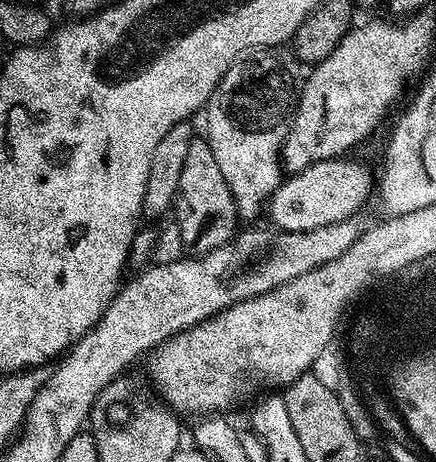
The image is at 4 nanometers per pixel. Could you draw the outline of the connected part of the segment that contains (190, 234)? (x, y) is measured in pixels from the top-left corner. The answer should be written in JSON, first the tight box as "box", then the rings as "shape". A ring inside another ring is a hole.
{"box":[173,139,237,251],"shape":[[[193,139],[189,143],[189,151],[185,154],[185,165],[181,167],[179,195],[175,198],[173,209],[176,214],[179,212],[183,216],[183,221],[180,220],[178,226],[184,242],[191,243],[191,241],[195,241],[199,251],[219,249],[236,236],[235,221],[237,222],[237,214],[235,211],[235,197],[232,196],[231,189],[223,181],[221,171],[217,168],[217,161],[213,159],[213,151],[206,139]]]}

